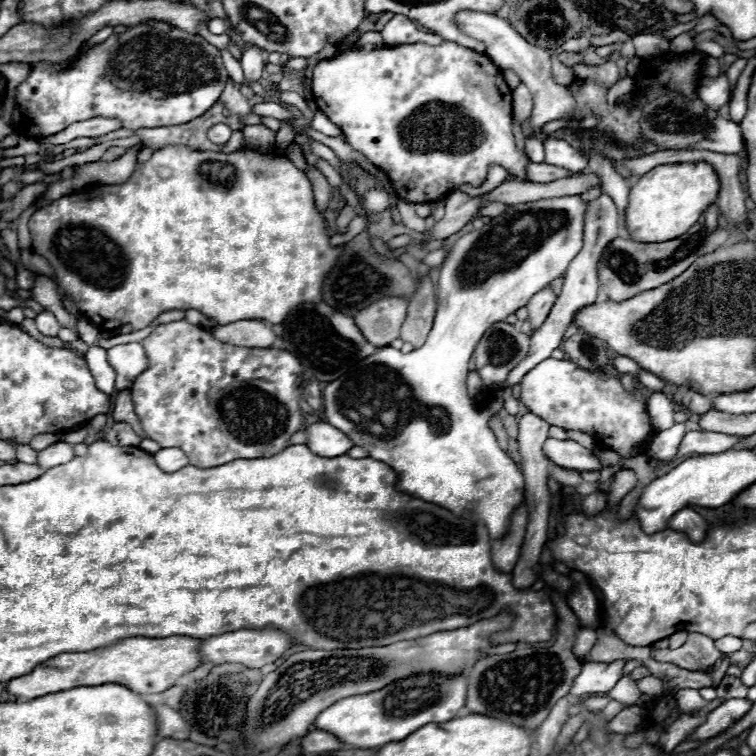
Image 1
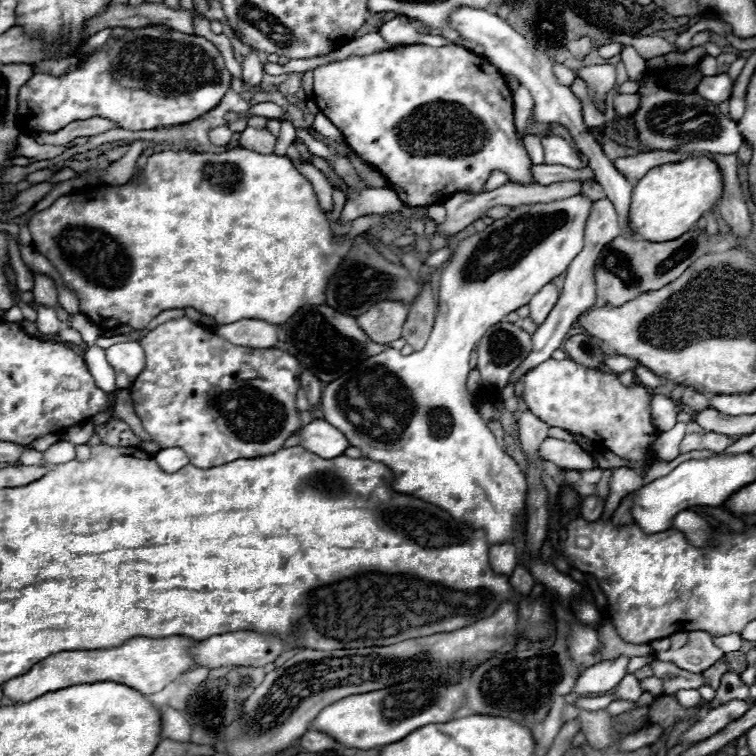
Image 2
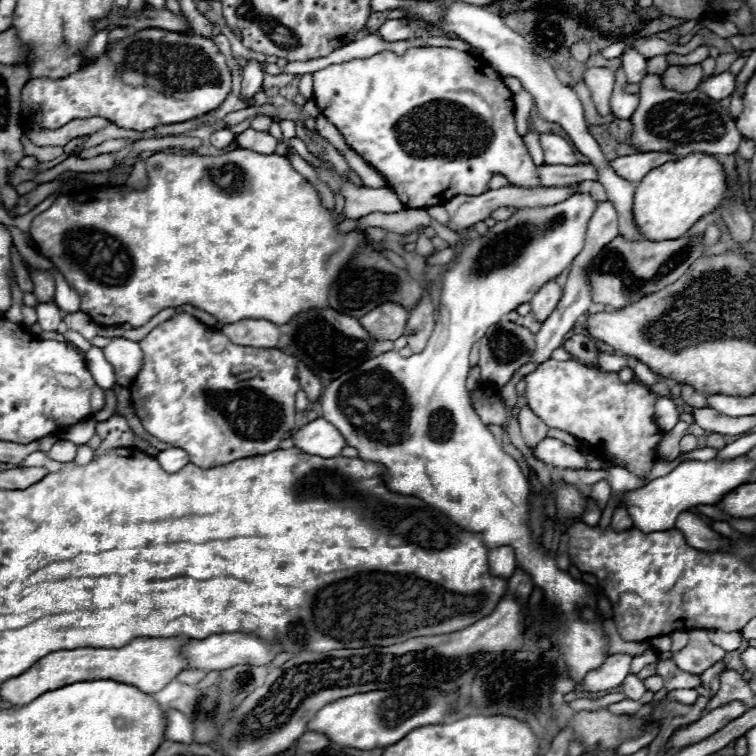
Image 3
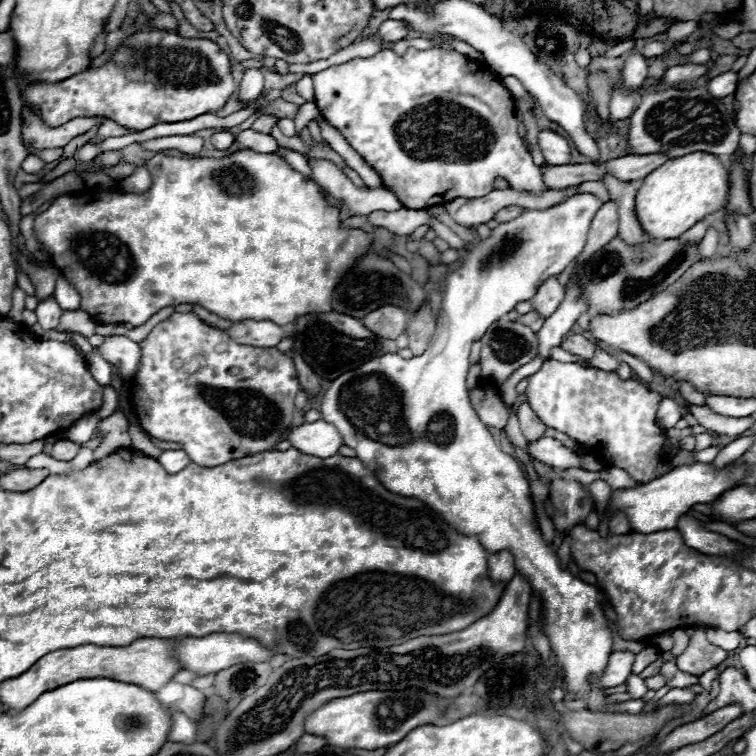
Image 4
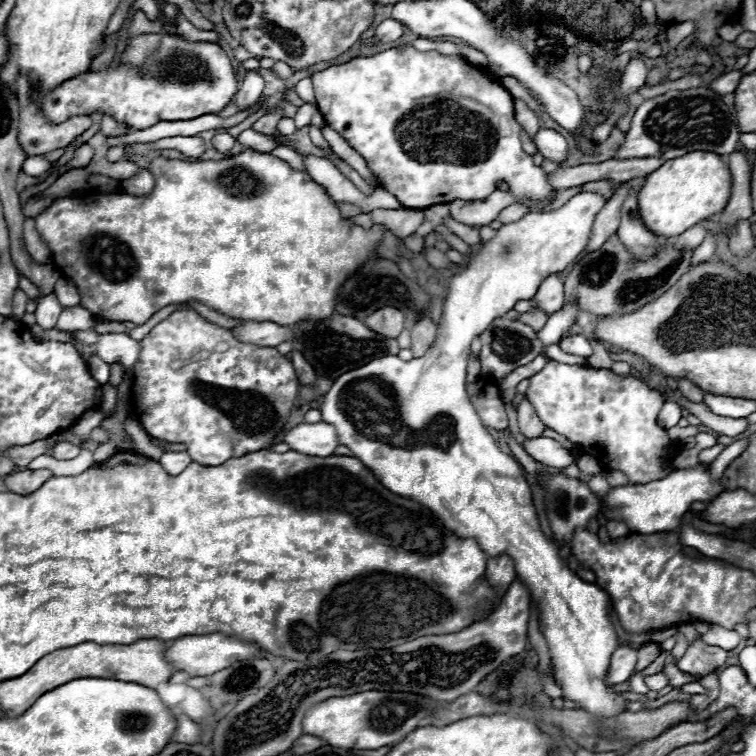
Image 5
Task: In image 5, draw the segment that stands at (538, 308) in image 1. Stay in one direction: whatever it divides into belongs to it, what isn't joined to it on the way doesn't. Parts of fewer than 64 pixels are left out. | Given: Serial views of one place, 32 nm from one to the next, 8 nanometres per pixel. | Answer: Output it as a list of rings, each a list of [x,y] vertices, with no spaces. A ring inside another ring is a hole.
[[[550,274],[542,280],[536,296],[534,296],[536,308],[540,308],[546,314],[554,314],[564,304],[564,284],[556,274]]]

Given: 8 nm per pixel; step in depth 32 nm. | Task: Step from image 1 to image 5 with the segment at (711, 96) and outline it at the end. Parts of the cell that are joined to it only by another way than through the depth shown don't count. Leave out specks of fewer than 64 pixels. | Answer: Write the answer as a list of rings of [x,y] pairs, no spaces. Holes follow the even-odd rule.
[[[734,70],[734,72],[722,74],[720,78],[716,78],[710,88],[712,88],[716,94],[724,96],[724,94],[730,94],[730,92],[736,90],[736,86],[740,84],[740,78],[742,78],[742,70]]]

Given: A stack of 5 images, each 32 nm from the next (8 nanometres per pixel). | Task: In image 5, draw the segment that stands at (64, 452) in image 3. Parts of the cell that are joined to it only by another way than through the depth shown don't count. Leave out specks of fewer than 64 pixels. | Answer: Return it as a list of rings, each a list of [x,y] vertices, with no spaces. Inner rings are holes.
[[[62,442],[60,446],[52,448],[52,456],[58,460],[72,460],[80,454],[80,446],[72,446],[70,442]]]

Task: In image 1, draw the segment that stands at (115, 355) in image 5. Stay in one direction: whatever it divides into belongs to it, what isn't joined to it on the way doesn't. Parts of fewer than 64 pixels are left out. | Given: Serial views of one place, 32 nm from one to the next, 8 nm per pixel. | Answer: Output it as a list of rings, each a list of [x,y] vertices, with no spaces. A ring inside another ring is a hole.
[[[138,342],[108,348],[108,362],[116,370],[116,390],[130,388],[136,376],[148,368],[148,358]]]

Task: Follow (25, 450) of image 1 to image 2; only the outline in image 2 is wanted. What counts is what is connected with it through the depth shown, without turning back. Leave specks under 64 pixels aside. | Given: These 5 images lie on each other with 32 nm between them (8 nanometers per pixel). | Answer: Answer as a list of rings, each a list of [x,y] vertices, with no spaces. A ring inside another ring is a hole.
[[[26,450],[24,454],[22,454],[22,460],[20,460],[24,466],[42,466],[44,464],[44,456],[42,456],[42,452],[38,452],[38,450]]]

